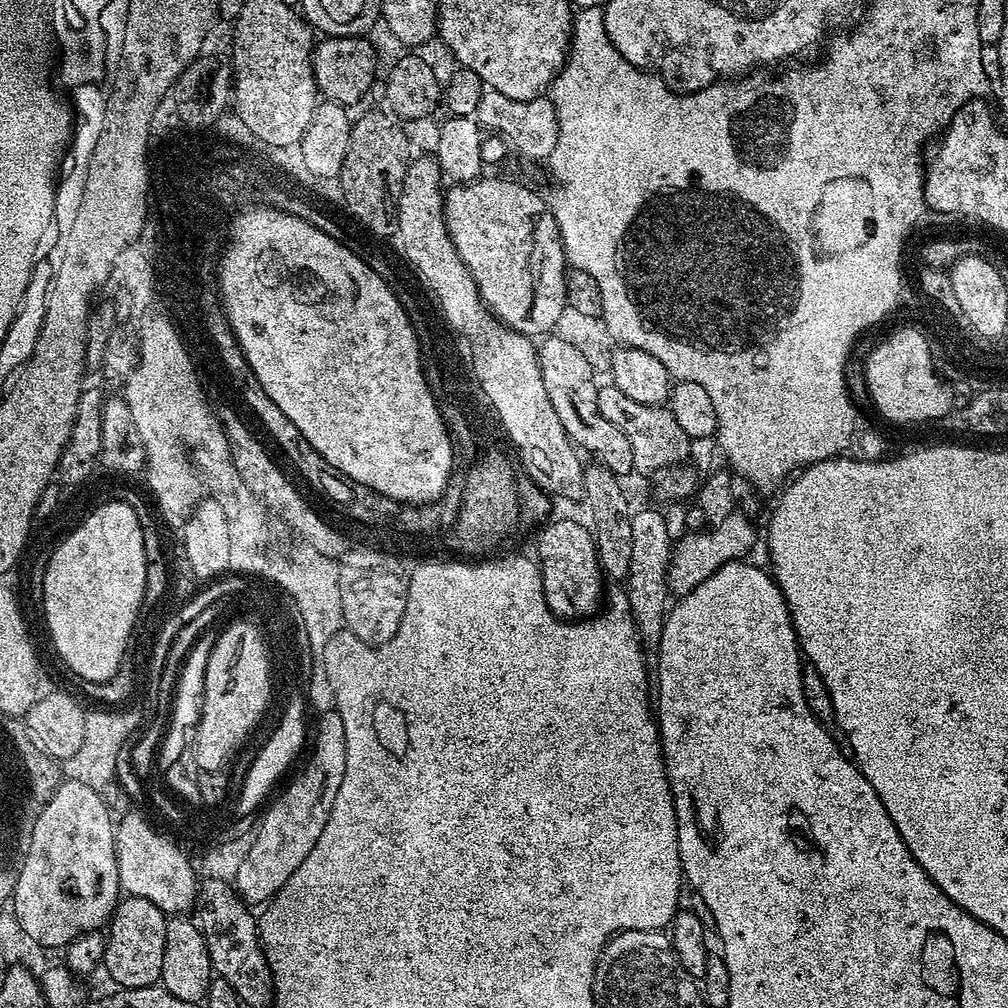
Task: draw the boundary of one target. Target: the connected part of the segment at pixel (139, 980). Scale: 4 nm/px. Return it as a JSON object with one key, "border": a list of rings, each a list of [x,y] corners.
{"border":[[[125,895],[123,899],[116,905],[116,909],[112,912],[112,919],[108,921],[106,925],[106,939],[105,939],[105,952],[102,963],[103,971],[108,971],[110,979],[116,983],[116,986],[120,988],[151,988],[157,983],[162,974],[162,950],[166,950],[166,926],[168,920],[166,919],[166,913],[158,906],[154,906],[154,902],[146,902],[146,898],[138,898],[137,896]]]}

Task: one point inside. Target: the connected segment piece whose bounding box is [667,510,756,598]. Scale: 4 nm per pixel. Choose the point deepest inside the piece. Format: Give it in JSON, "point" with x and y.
{"point":[695,556]}

